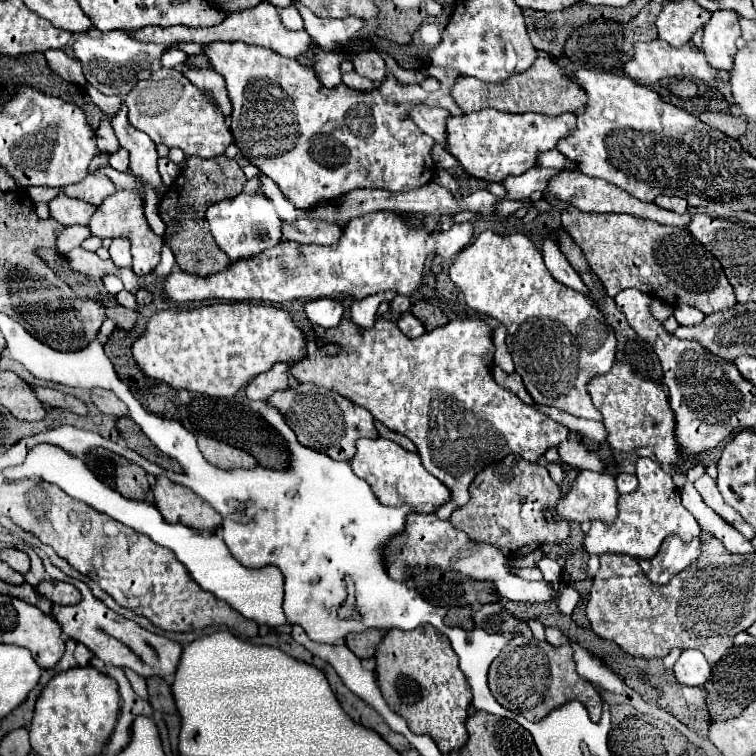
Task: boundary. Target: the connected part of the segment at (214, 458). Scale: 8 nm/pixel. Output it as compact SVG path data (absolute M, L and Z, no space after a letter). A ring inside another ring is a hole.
M198 437L198 449L202 451L204 459L220 469L254 469L256 459L248 455L242 449L230 447L222 441L216 441L212 437Z

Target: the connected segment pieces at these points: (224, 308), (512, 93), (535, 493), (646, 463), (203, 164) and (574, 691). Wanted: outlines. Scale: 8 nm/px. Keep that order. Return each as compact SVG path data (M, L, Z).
M214 303L192 311L158 311L150 317L142 335L132 343L132 355L148 377L160 379L174 389L188 389L210 397L232 397L246 387L250 379L268 371L274 363L300 361L300 353L306 353L306 335L292 321L290 313L278 311L276 305L248 303Z
M538 51L538 59L528 71L512 75L502 83L484 83L474 77L459 77L451 89L451 96L465 114L492 107L506 113L530 111L554 117L566 111L582 111L582 107L586 107L586 91L582 91L578 83L574 83L574 79L570 79L570 75L542 51Z
M506 455L498 463L490 463L480 471L470 485L470 501L464 507L458 507L450 521L456 529L464 531L472 541L490 543L498 547L508 559L518 559L520 549L536 549L548 543L562 543L570 535L570 525L556 513L556 503L560 499L560 487L552 481L546 467L538 463L526 463L518 455Z
M640 457L636 461L638 489L630 495L620 495L618 499L618 517L614 523L602 523L596 519L584 539L584 547L590 555L602 553L626 553L640 559L650 559L658 553L662 541L668 535L678 535L684 543L702 535L698 521L682 507L679 490L674 487L670 473L656 461Z
M224 155L212 159L200 159L200 157L188 159L188 167L168 187L160 205L160 217L168 225L164 239L172 247L176 255L176 263L182 269L196 271L198 275L208 275L214 271L222 271L230 265L226 253L214 243L214 237L210 235L210 227L206 227L204 213L210 205L240 195L244 183L246 183L246 175L242 173L240 165L234 159L228 159Z
M516 635L492 661L488 683L490 683L492 695L500 705L516 713L522 713L530 721L540 721L552 709L574 699L588 709L590 719L594 723L600 721L602 697L588 681L578 677L570 645L556 647L556 645L550 645L548 641L536 641L524 635Z

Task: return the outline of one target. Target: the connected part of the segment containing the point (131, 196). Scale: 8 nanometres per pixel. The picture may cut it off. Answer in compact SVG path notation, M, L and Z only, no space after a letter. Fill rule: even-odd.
M116 191L112 197L106 197L104 203L96 209L96 213L90 219L90 231L96 237L128 237L131 243L131 254L134 257L132 263L132 271L138 277L148 275L160 261L160 249L162 249L162 239L156 237L152 233L152 229L148 227L146 219L144 219L144 211L142 211L142 199L138 197L138 193L134 191Z

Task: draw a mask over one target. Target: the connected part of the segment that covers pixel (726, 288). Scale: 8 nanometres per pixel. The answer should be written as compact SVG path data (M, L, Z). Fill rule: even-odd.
M566 207L562 211L562 225L580 245L588 265L610 297L620 289L636 287L664 299L672 307L678 307L678 303L694 305L704 315L726 311L736 305L734 289L718 259L684 227L660 225L620 213L584 213L576 207Z

